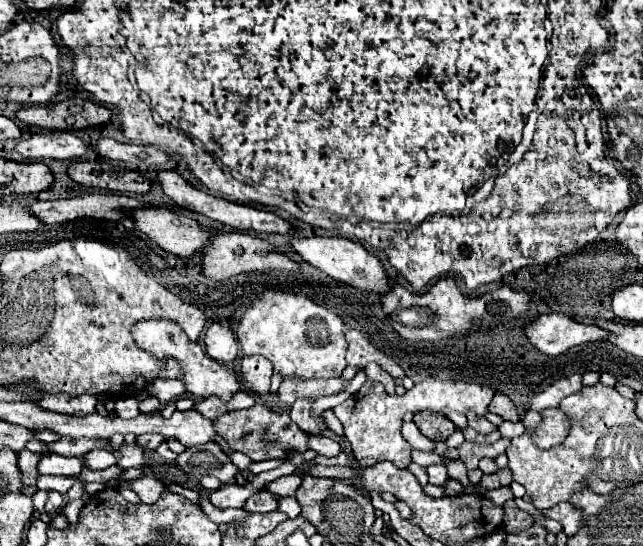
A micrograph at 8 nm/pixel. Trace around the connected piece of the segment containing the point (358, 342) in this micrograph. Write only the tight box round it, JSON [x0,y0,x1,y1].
[342,331,404,381]

